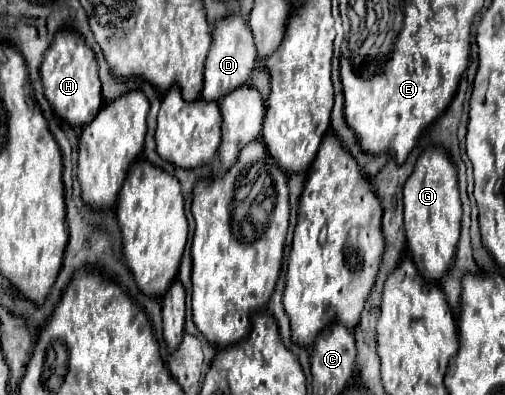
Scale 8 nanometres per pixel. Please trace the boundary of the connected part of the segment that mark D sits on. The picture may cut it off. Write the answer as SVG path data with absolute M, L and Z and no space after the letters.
M230 16L220 20L212 32L212 46L210 46L206 70L204 70L202 98L206 102L218 102L232 90L248 84L250 72L254 70L254 62L256 62L256 44L254 44L252 30L244 22L244 18Z

